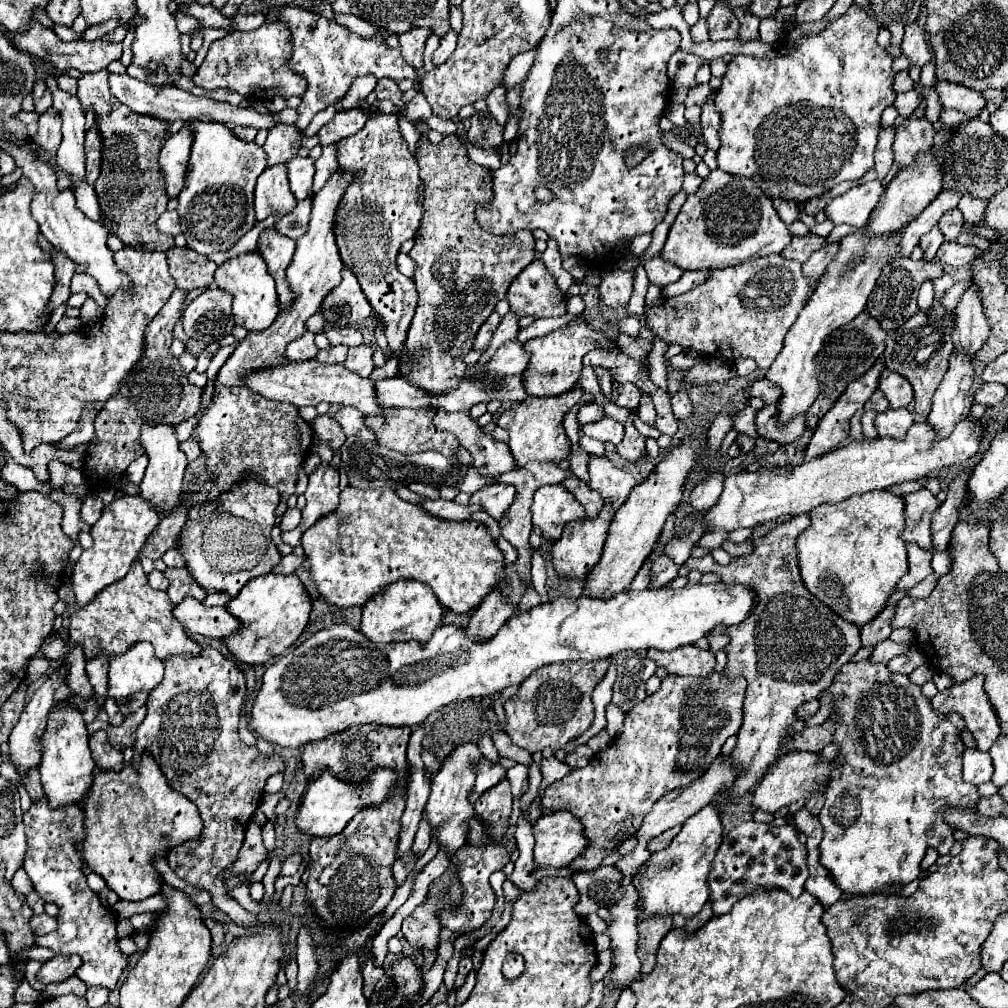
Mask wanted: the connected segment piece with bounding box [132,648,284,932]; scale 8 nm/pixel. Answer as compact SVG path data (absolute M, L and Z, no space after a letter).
M204 648L196 658L168 658L168 662L164 664L166 664L164 682L160 682L160 686L156 686L156 690L152 690L152 694L148 696L146 718L136 730L132 765L137 768L140 763L140 752L148 750L154 756L160 770L164 772L164 776L168 778L170 786L198 806L202 824L204 824L200 838L168 850L166 860L178 878L186 880L188 884L200 890L208 890L212 896L212 902L224 914L228 914L234 924L250 932L256 926L260 926L258 916L250 914L234 898L230 898L226 886L218 882L216 878L222 870L226 870L238 858L238 850L244 842L246 828L262 800L266 778L276 772L282 772L284 762L278 754L262 756L256 746L246 746L238 738L238 718L240 718L240 710L246 696L246 678L234 660L228 660L214 648Z

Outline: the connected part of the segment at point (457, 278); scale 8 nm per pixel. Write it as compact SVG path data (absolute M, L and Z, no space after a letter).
M456 134L444 136L440 144L432 144L422 138L416 160L420 166L420 178L426 182L426 212L414 238L416 244L410 250L410 256L418 264L414 282L420 300L408 328L406 342L398 356L398 370L406 382L412 382L412 386L420 386L420 390L428 394L448 394L448 390L454 390L460 384L460 378L464 378L464 354L472 350L478 328L494 312L496 302L506 296L508 286L520 274L520 270L524 270L534 260L536 250L530 230L518 230L516 234L502 236L480 230L480 224L476 222L476 206L492 198L492 170L474 164Z

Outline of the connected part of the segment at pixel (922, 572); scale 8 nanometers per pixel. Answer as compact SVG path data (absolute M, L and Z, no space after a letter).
M912 542L906 544L908 548L908 574L904 578L900 578L900 584L894 586L894 592L908 592L910 588L914 588L916 584L920 584L926 576L930 576L932 572L932 566L930 566L930 560L932 560L932 554Z

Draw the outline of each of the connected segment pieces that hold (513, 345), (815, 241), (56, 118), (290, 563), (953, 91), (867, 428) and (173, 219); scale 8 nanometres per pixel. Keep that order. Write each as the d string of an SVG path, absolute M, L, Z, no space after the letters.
M510 340L496 350L496 354L484 364L484 370L500 376L512 376L520 374L528 366L528 360L528 352L522 348L522 344Z
M794 236L792 244L782 250L784 258L794 258L800 262L806 262L812 252L826 246L826 238L822 236Z
M48 108L44 114L40 114L38 120L38 134L32 138L36 144L40 144L48 152L56 152L62 142L62 130L60 130L60 114L56 110Z
M290 554L290 556L282 556L280 564L274 566L272 572L274 572L274 574L292 574L302 562L304 562L304 560L298 558L298 556L294 556L294 554Z
M938 82L936 92L940 96L940 104L946 110L960 110L970 118L976 118L978 112L986 106L986 100L976 90L968 90L960 84L950 82Z
M864 412L862 416L862 430L864 430L864 436L866 438L878 438L878 432L876 432L876 426L874 426L874 418L876 418L876 412Z
M166 210L164 214L160 214L160 218L156 220L156 228L164 234L170 234L170 236L176 236L180 234L180 216L176 210Z

